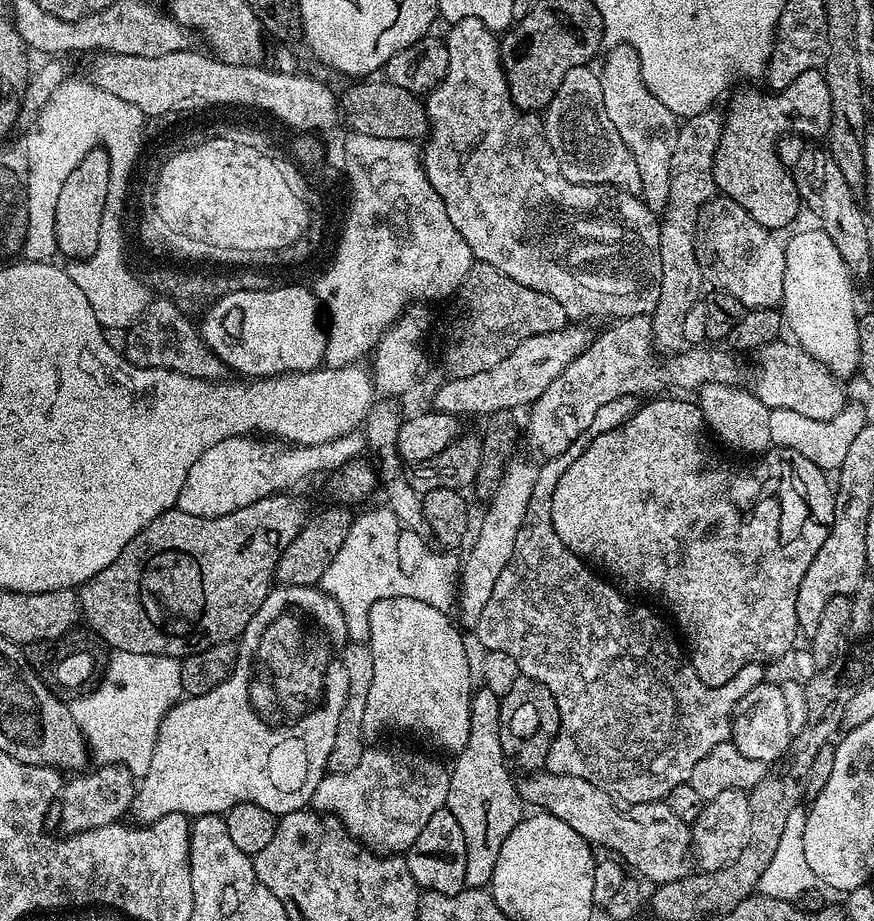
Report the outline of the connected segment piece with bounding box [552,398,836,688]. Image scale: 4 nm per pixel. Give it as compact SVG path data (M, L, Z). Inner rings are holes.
M652 398L647 401L649 404L641 403L625 424L614 430L606 430L606 434L592 436L590 442L584 444L582 454L572 457L566 474L558 478L558 486L554 490L552 500L555 503L556 528L559 528L560 536L563 536L571 550L575 553L584 552L584 556L596 556L596 560L600 560L604 568L612 568L612 572L616 572L616 576L620 576L628 588L636 588L636 592L648 592L653 605L663 609L674 624L676 619L675 627L678 632L680 627L679 635L690 658L694 658L703 682L708 681L710 687L717 688L730 682L730 678L734 678L742 666L767 665L767 660L780 660L784 655L787 657L797 647L796 636L801 635L798 626L798 588L802 586L802 578L806 578L806 570L810 570L810 562L814 562L814 554L822 550L822 542L826 542L828 531L832 529L836 497L833 485L824 477L827 476L825 469L814 466L810 458L802 458L802 454L794 454L794 450L789 448L773 447L757 459L760 461L753 472L739 472L732 468L730 461L723 460L716 453L717 445L710 439L699 403L662 399Z

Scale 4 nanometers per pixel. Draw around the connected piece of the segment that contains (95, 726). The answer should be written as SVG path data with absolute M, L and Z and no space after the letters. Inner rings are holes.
M113 651L107 657L106 667L98 683L87 694L81 694L71 701L70 711L78 730L88 743L88 750L93 761L104 766L119 766L139 778L150 770L150 758L154 755L154 742L162 718L175 704L180 703L182 690L182 672L179 661L172 656L154 656L152 654L130 654Z

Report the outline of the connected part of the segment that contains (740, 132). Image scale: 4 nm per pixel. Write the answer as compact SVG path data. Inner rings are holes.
M820 68L806 70L806 74L798 74L794 82L790 82L787 90L773 94L771 91L759 92L756 88L744 88L741 92L731 93L732 101L728 104L728 113L723 113L724 130L720 133L720 145L714 158L714 182L723 195L729 196L742 210L750 214L762 227L769 230L781 230L799 212L802 212L802 201L792 173L785 168L776 153L776 143L781 136L795 134L805 138L824 138L832 125L832 107L830 106L830 86L826 86L826 78Z

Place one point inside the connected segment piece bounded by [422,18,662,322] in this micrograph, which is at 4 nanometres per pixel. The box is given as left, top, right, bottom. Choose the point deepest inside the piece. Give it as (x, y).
(595, 249)

